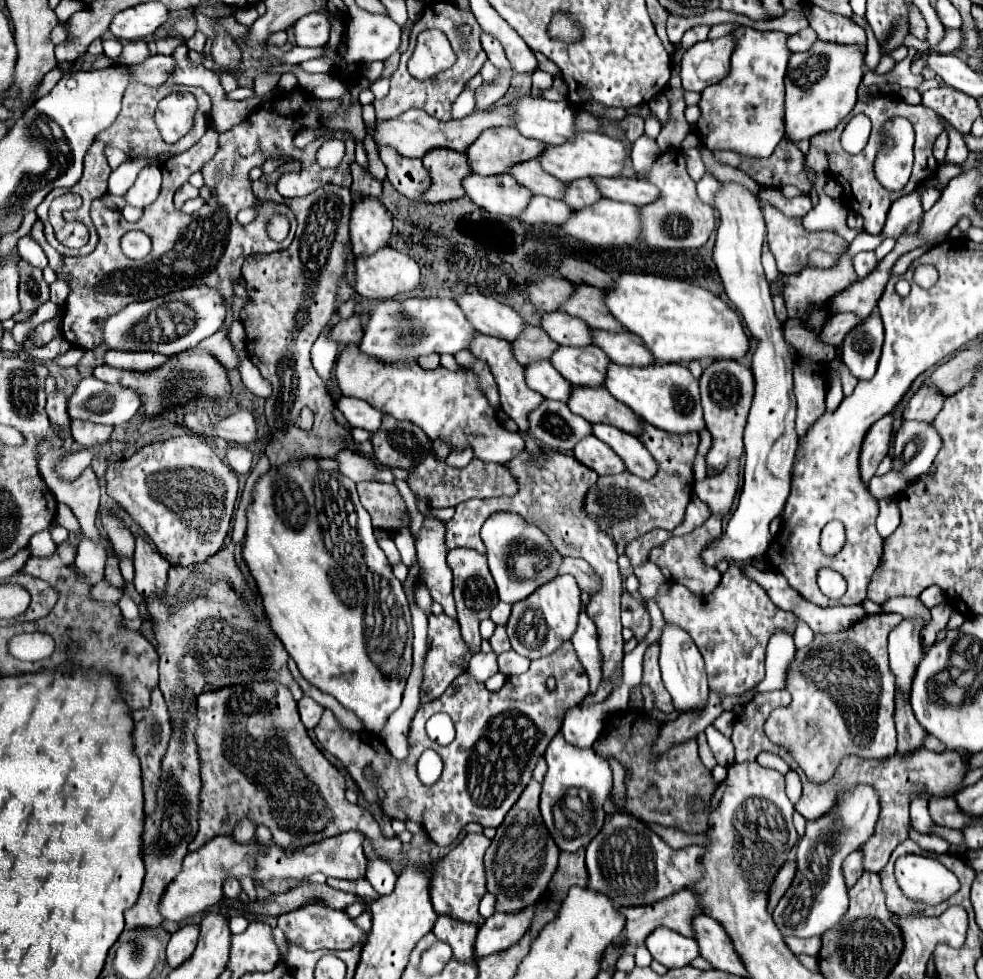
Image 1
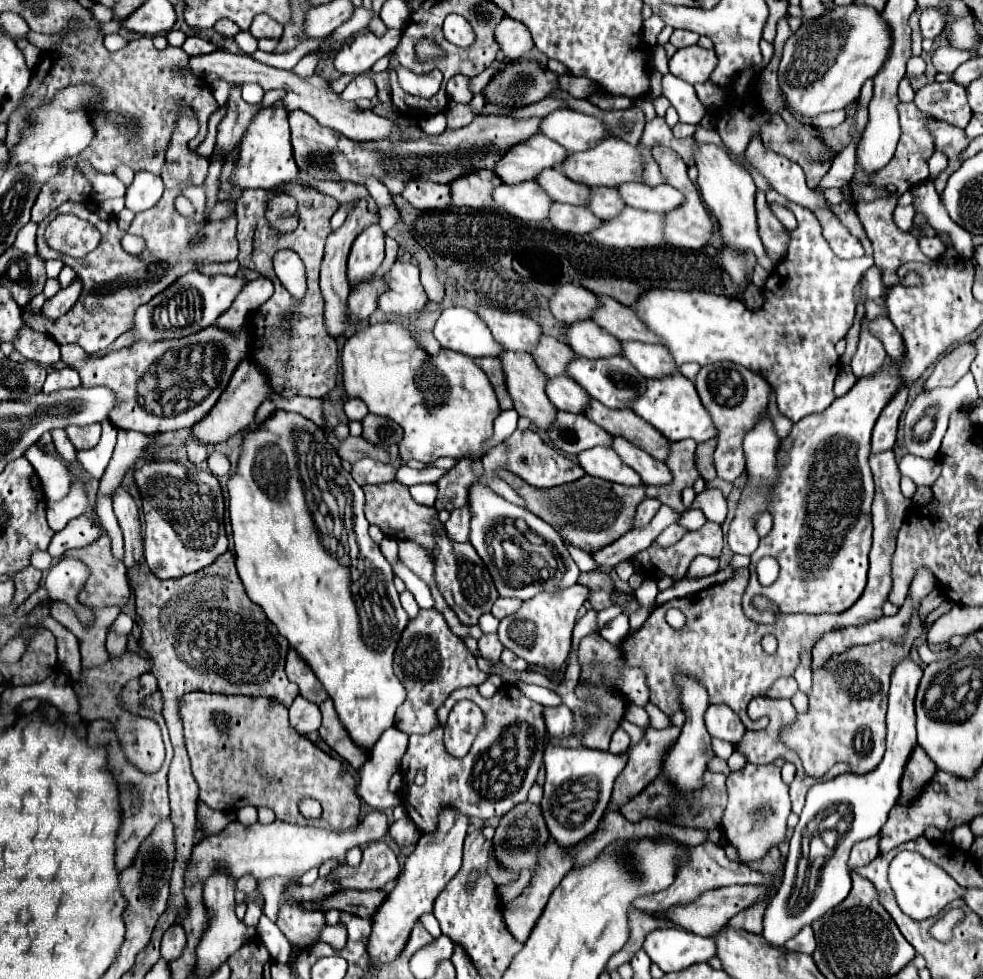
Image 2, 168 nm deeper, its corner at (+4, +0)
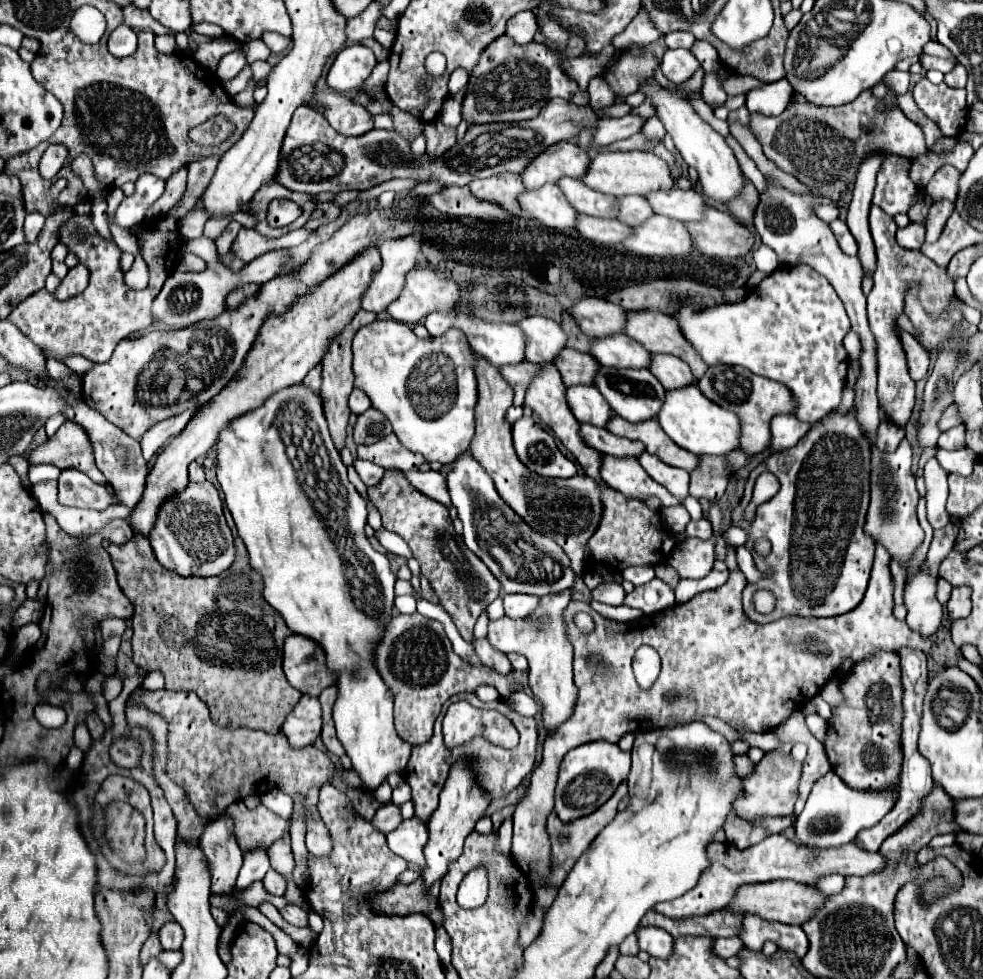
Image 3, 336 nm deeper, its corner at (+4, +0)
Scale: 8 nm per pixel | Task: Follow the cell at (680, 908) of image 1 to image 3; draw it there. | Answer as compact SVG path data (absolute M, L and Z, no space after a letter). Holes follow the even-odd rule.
M776 880L776 882L766 882L766 884L752 884L752 886L742 886L734 900L726 906L726 910L732 912L742 912L742 914L758 914L760 918L766 918L770 922L782 922L782 924L804 924L808 922L826 902L818 890L810 884L800 884L792 880Z

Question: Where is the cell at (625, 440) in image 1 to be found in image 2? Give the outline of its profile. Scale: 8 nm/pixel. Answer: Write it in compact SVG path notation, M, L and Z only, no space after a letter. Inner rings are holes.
M614 436L612 450L622 458L622 462L626 462L626 466L630 466L632 470L636 470L640 474L644 484L660 486L660 484L668 484L672 480L672 474L664 462L652 458L642 448L630 444L626 438Z

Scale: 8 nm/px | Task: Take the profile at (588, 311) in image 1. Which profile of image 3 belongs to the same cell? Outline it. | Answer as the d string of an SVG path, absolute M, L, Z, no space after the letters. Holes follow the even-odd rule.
M656 310L628 312L624 332L652 354L672 354L682 358L686 364L690 364L696 378L702 378L702 374L708 370L698 352L692 346L688 348L686 338L682 338L682 330L678 330L676 318Z

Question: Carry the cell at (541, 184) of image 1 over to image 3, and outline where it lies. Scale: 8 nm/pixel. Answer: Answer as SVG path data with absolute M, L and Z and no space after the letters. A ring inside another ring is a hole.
M562 178L558 182L560 190L566 194L568 202L580 212L598 218L618 218L618 200L602 192L588 188L582 180Z

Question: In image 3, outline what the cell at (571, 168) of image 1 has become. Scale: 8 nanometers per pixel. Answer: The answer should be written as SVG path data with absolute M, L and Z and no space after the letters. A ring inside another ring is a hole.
M632 150L632 152L600 152L586 176L582 178L582 182L602 194L610 194L610 196L630 196L630 194L638 194L638 196L648 196L650 192L656 190L670 190L674 188L676 176L672 174L672 170L668 168L668 164L654 156L652 152L642 152L642 150Z

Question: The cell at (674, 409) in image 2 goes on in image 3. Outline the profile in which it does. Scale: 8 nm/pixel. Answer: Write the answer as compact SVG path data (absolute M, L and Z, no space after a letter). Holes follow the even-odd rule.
M688 386L684 390L672 390L666 394L664 406L658 412L658 422L664 432L684 450L692 454L718 454L724 456L738 448L740 442L740 418L724 408L718 408L714 402L704 398L698 386Z

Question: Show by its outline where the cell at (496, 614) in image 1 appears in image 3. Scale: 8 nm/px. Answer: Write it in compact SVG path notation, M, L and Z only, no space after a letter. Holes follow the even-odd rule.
M504 594L504 610L510 618L526 618L538 606L538 596L528 594Z

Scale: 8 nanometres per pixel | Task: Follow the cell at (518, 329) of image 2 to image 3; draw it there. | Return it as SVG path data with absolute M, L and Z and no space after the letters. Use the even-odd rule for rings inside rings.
M530 316L518 322L518 326L524 330L528 338L526 346L526 360L544 364L554 362L554 358L566 348L566 334L560 328L560 324L552 318L544 316Z

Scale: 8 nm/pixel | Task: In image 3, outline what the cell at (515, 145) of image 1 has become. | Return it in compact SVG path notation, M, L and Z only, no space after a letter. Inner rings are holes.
M558 142L544 150L530 166L522 172L524 186L528 190L538 190L544 184L556 184L560 178L582 178L590 166L590 154L574 142Z

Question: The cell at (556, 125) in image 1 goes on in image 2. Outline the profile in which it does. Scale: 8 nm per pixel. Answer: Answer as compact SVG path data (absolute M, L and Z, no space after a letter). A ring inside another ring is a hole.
M570 108L552 110L540 122L540 134L548 136L554 142L560 142L560 146L564 146L568 152L584 152L608 136L604 124L598 118Z

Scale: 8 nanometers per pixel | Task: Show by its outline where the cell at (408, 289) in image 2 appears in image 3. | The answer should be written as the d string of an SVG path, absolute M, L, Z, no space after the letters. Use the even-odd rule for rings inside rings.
M414 268L406 276L402 294L388 306L394 320L404 324L416 324L432 312L454 310L460 302L460 288L454 280L442 278L434 270Z

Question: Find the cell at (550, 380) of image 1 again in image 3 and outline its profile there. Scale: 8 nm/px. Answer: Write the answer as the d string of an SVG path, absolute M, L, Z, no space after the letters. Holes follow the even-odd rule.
M570 386L568 388L568 404L578 422L586 422L592 426L606 426L614 416L614 410L606 406L606 398L594 390L594 386Z

